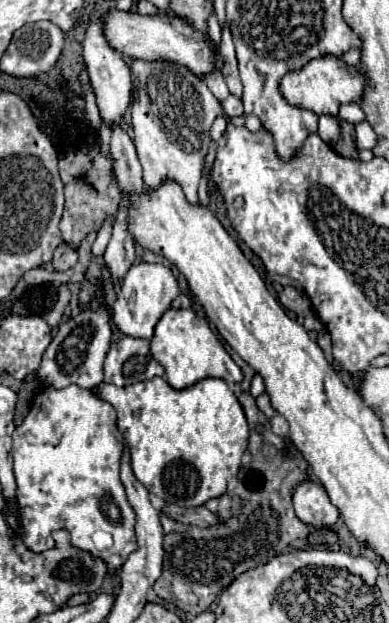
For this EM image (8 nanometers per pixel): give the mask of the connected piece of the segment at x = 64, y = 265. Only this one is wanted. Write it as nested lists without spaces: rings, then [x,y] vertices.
[[[60,243],[58,249],[54,251],[54,269],[56,271],[66,271],[70,267],[74,267],[78,261],[78,251],[72,247],[72,245],[66,245],[66,243]]]

